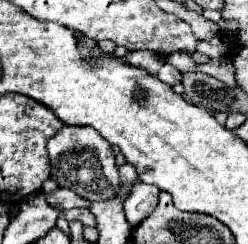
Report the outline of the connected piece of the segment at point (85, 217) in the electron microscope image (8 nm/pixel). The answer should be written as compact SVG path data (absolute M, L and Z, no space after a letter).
M74 208L74 210L70 210L68 212L68 220L72 220L72 218L80 220L84 226L96 226L96 218L94 218L94 214L88 208Z

